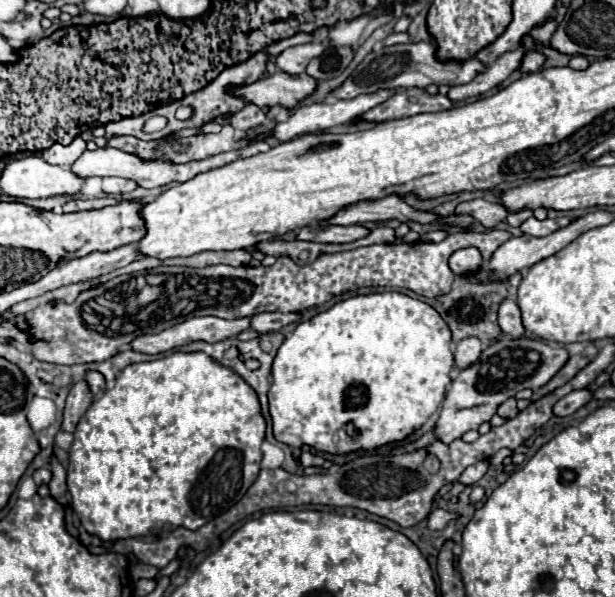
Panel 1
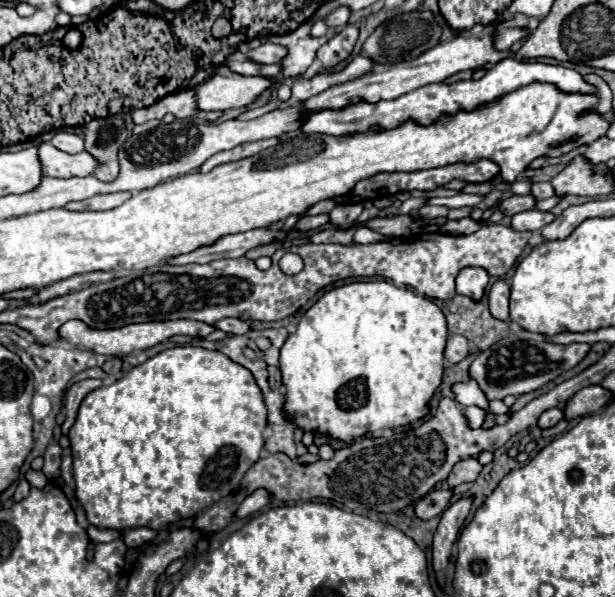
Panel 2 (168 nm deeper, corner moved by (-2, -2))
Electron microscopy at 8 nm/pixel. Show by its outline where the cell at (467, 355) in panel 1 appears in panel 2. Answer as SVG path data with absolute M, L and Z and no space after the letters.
M448 336L446 348L444 348L444 358L452 364L464 360L470 354L470 344L464 336Z

